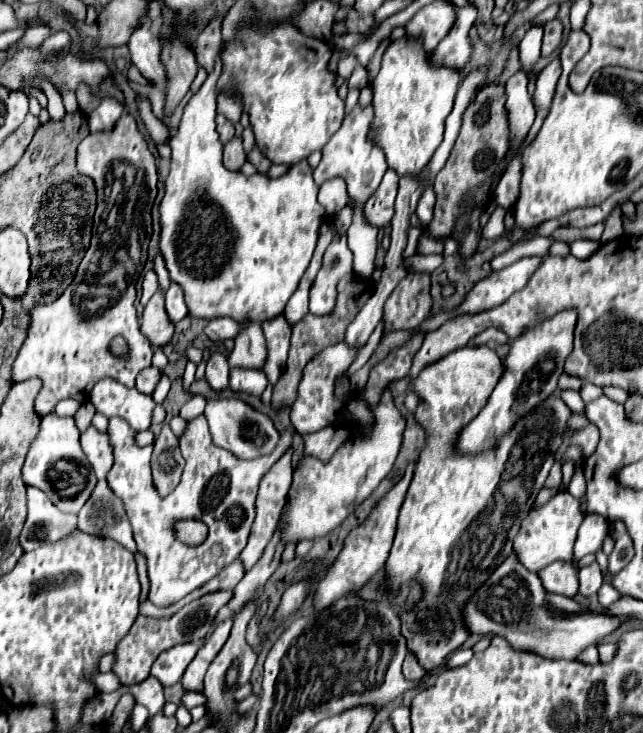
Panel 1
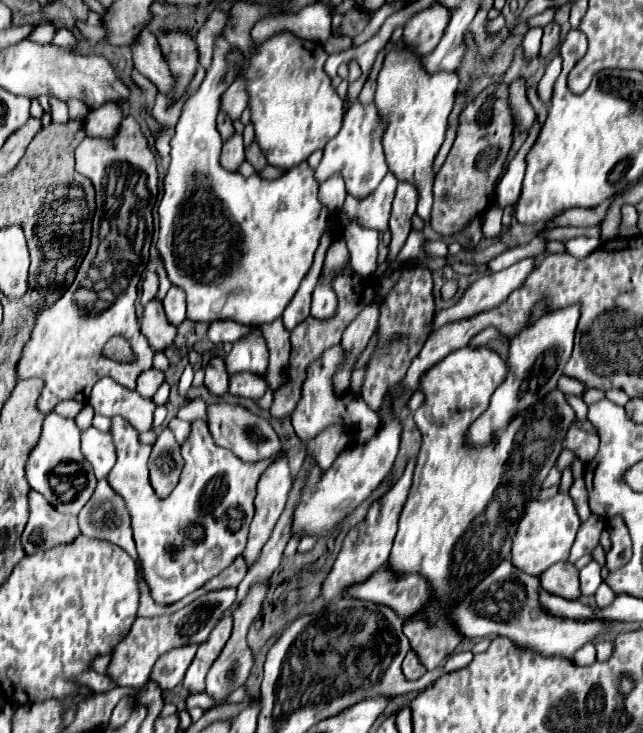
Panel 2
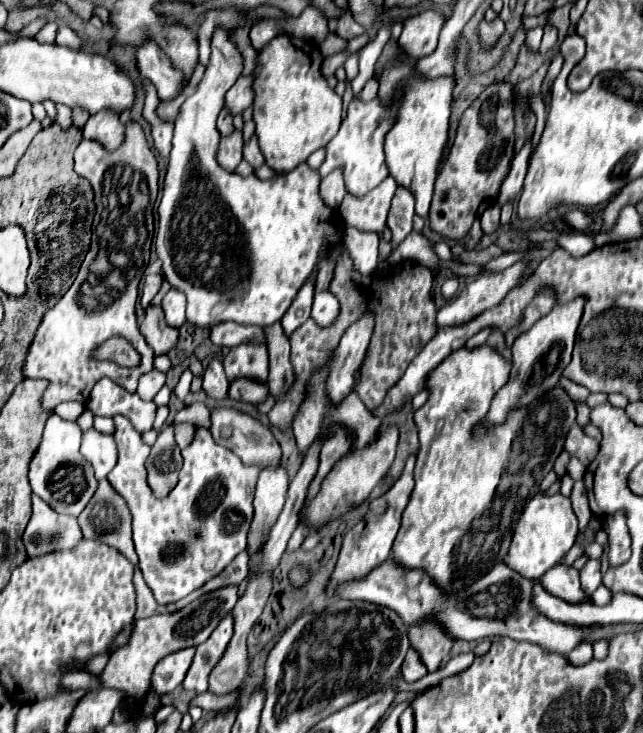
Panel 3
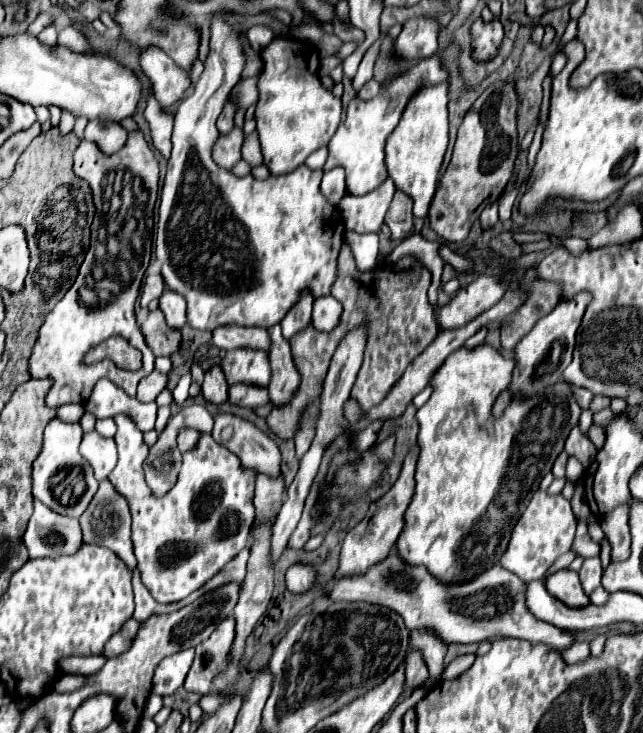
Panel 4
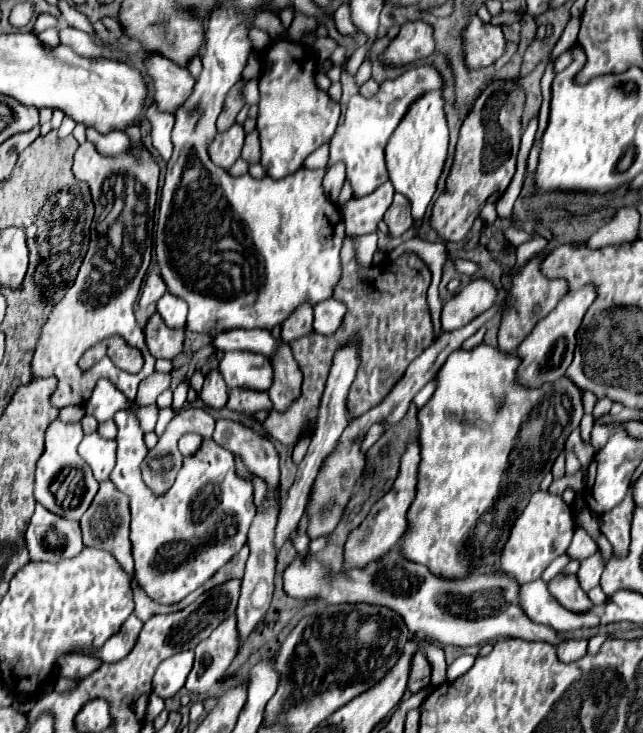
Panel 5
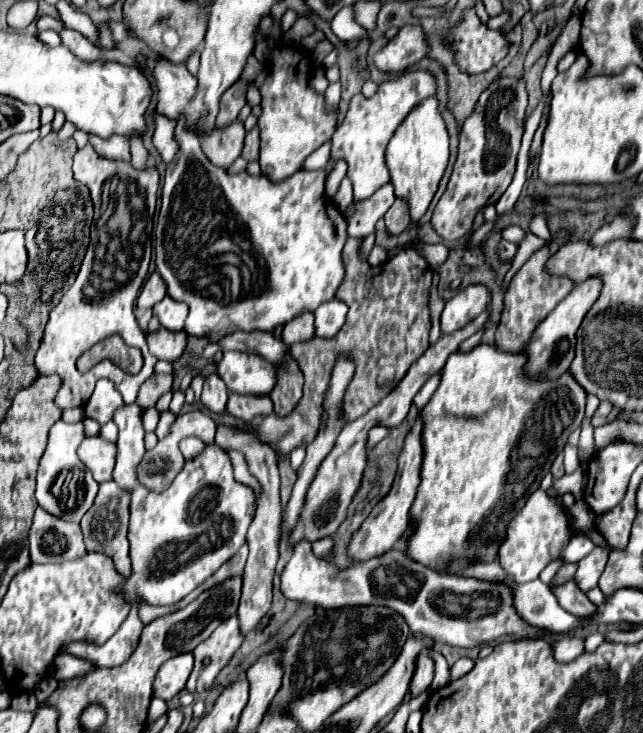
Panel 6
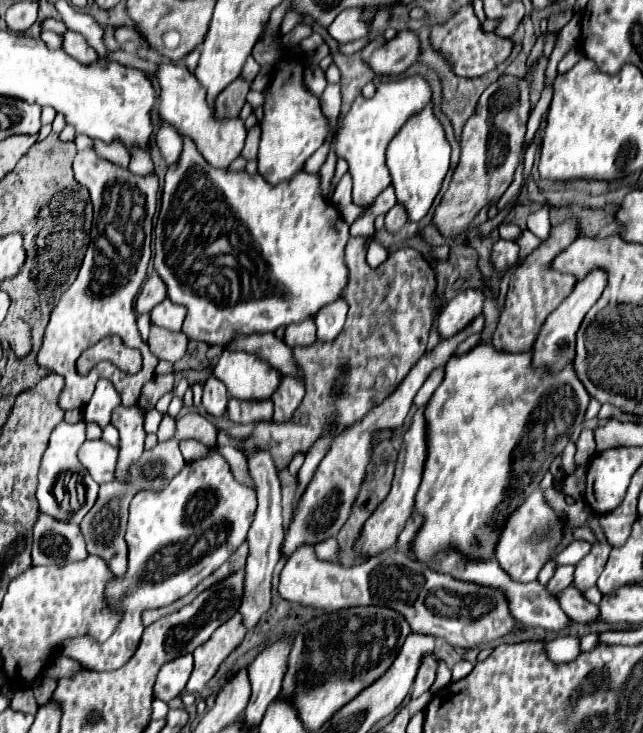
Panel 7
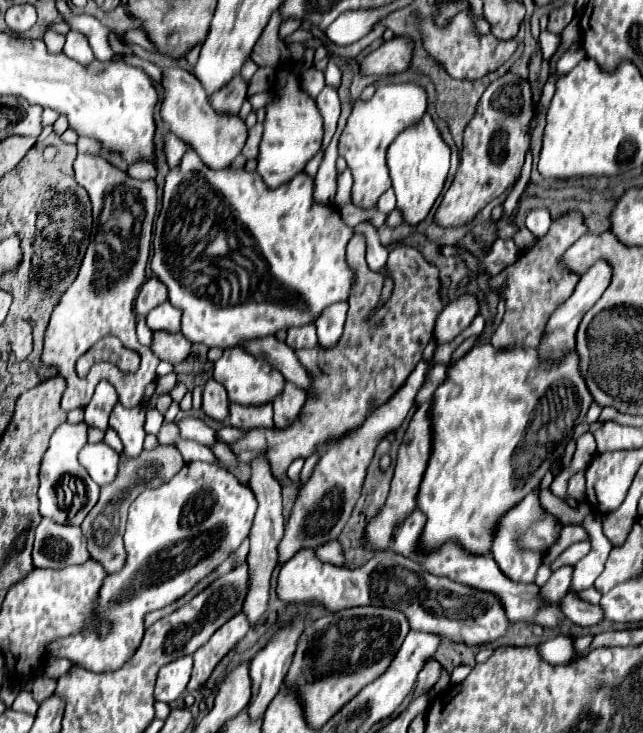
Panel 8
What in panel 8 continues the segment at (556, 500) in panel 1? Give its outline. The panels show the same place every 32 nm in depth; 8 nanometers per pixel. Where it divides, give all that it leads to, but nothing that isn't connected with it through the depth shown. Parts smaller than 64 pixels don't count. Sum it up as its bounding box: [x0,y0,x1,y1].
[492,494,550,582]

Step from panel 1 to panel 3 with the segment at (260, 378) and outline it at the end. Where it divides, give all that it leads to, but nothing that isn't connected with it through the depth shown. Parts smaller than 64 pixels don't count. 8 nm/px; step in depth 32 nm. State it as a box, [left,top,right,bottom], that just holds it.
[228,378,268,404]

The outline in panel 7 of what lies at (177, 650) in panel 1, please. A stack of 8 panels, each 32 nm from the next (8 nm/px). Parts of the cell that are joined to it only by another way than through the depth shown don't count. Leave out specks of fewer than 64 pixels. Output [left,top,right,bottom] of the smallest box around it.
[154,654,192,702]

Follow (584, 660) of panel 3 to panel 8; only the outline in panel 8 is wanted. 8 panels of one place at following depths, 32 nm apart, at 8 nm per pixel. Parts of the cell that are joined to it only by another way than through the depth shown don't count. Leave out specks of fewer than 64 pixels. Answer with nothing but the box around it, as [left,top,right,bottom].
[540,636,574,664]

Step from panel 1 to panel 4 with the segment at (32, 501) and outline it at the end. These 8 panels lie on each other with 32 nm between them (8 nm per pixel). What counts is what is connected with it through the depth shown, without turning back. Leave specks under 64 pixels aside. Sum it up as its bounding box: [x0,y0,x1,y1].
[24,498,82,558]

